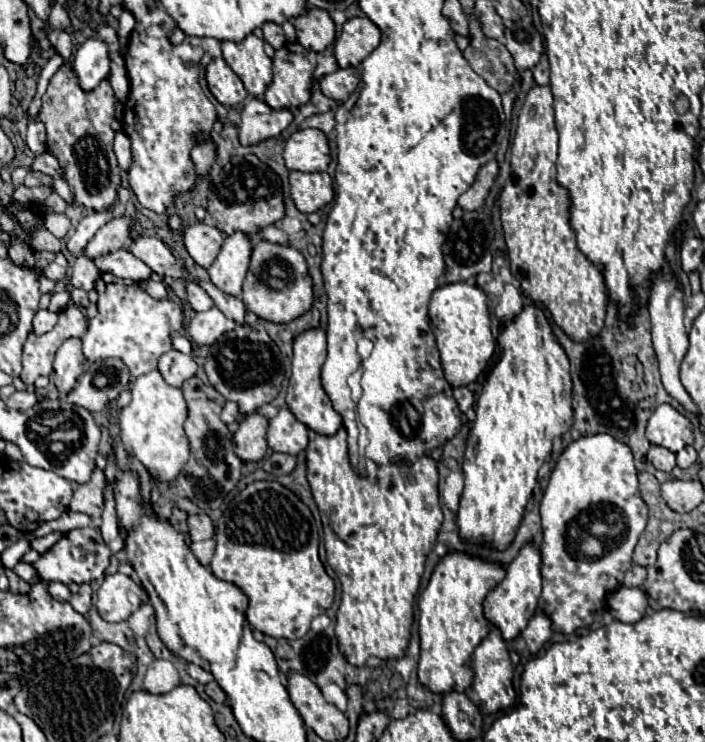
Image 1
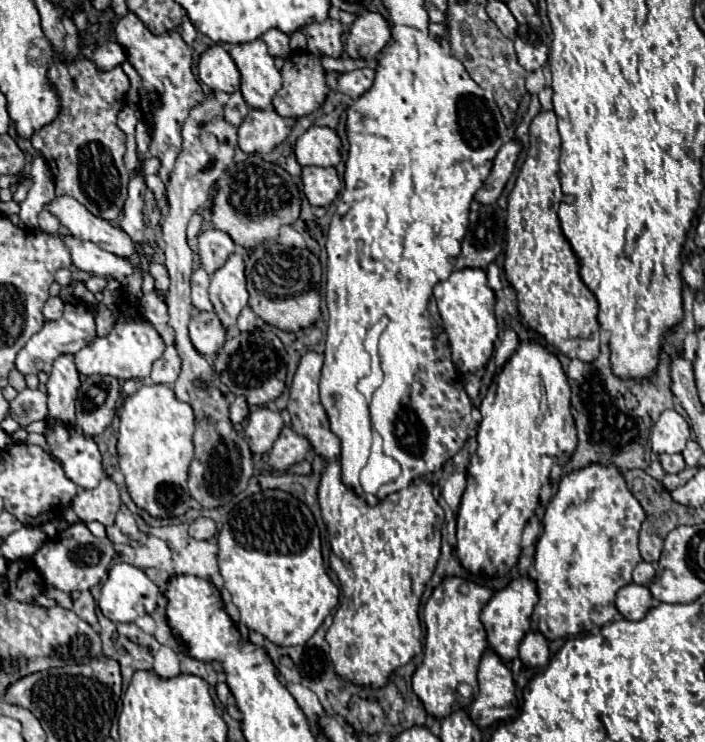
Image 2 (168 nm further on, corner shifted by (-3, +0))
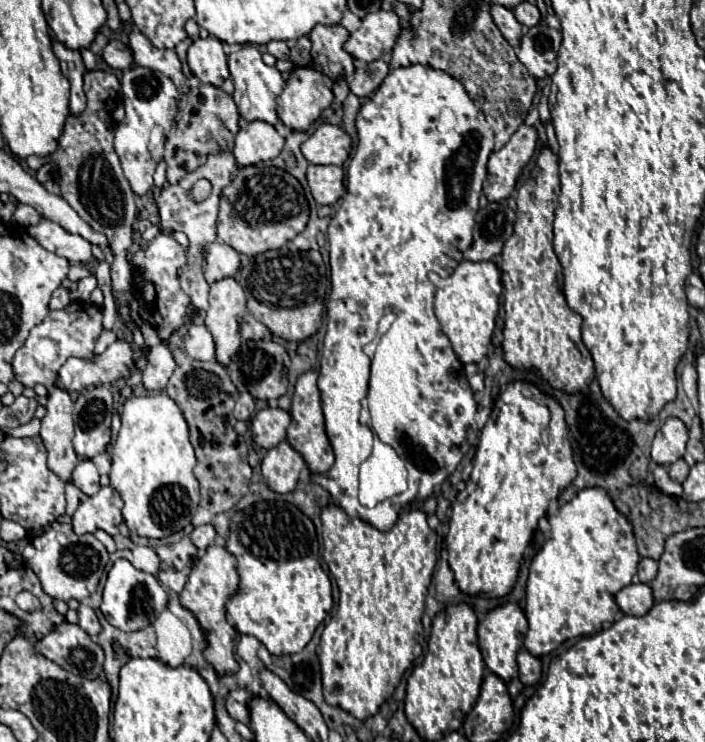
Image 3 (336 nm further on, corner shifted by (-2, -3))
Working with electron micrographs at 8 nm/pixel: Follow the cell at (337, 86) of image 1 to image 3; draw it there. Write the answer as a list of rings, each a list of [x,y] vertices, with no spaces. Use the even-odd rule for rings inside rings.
[[[374,61],[368,63],[364,69],[356,69],[352,81],[348,83],[350,91],[358,97],[368,97],[370,93],[374,93],[378,89],[378,85],[382,83],[382,79],[388,75],[390,67],[386,61]]]

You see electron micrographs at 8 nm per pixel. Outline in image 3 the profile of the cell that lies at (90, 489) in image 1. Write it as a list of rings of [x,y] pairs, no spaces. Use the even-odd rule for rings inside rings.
[[[100,487],[100,491],[92,497],[86,497],[76,513],[72,515],[72,525],[78,535],[94,533],[96,529],[104,529],[110,535],[118,533],[116,521],[116,503],[120,495],[112,487]]]

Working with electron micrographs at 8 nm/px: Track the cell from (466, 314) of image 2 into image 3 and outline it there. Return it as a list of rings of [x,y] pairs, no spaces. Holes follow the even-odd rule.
[[[462,261],[450,277],[438,281],[434,311],[442,325],[442,331],[450,339],[454,353],[462,365],[478,363],[488,355],[492,331],[496,325],[500,291],[502,291],[500,269],[490,261],[482,261],[482,263]]]

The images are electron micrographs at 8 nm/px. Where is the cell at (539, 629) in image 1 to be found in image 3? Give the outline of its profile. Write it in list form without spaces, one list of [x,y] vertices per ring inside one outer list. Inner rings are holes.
[[[522,649],[518,653],[518,671],[520,671],[518,677],[524,685],[534,685],[542,675],[542,663],[538,657],[534,657],[532,653]]]

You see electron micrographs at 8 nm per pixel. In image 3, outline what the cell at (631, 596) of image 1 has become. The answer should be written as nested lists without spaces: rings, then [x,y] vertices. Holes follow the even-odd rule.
[[[630,583],[616,593],[616,603],[626,615],[644,615],[654,605],[652,589],[644,583]]]

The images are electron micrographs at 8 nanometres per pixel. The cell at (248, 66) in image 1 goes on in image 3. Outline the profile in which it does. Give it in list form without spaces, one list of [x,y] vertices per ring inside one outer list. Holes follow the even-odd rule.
[[[244,45],[240,51],[230,53],[228,55],[228,67],[230,67],[230,75],[234,79],[234,101],[238,105],[238,113],[246,119],[246,121],[266,121],[276,125],[278,123],[278,115],[276,115],[276,97],[282,93],[284,87],[284,79],[282,73],[276,67],[268,67],[262,61],[262,53],[258,47],[254,45]]]

